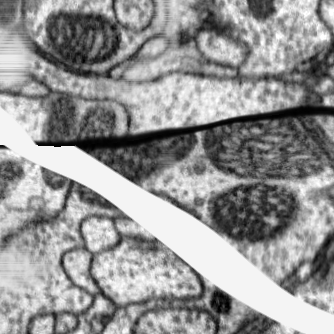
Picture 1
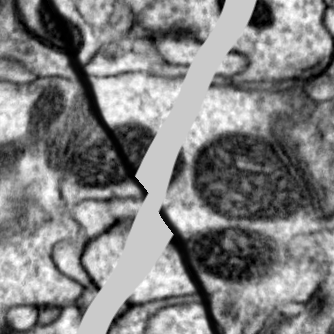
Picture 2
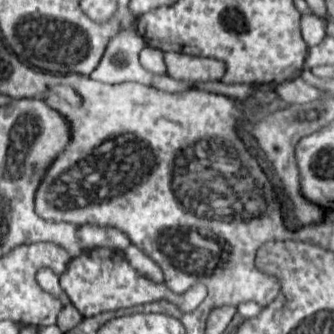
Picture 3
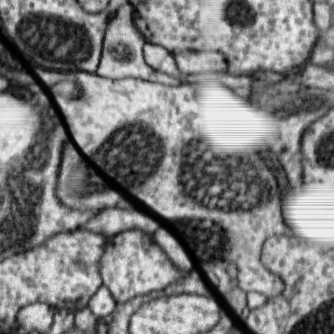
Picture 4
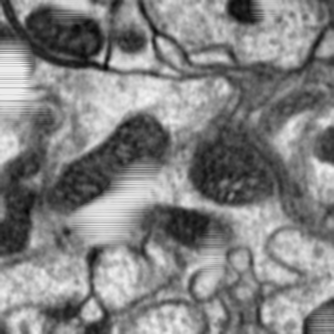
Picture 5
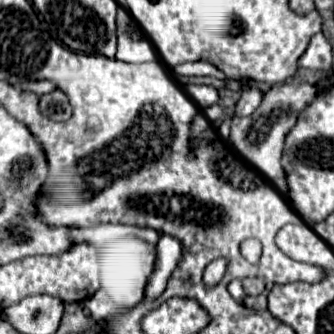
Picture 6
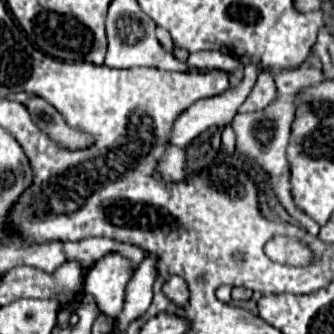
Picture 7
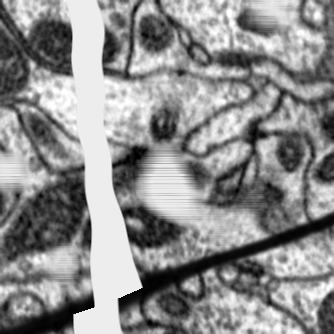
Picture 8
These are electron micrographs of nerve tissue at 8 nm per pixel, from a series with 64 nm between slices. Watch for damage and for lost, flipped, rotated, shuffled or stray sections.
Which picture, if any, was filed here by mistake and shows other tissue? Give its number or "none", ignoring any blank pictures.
none

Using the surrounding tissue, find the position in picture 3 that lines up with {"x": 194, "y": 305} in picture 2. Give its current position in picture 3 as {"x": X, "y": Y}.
{"x": 139, "y": 316}

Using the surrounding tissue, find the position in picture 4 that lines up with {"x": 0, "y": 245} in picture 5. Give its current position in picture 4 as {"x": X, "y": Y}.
{"x": 7, "y": 240}

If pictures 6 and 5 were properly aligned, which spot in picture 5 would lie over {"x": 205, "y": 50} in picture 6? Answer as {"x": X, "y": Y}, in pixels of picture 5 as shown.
{"x": 222, "y": 37}

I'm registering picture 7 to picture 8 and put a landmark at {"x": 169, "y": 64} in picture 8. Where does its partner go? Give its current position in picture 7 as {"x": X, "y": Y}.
{"x": 146, "y": 54}

